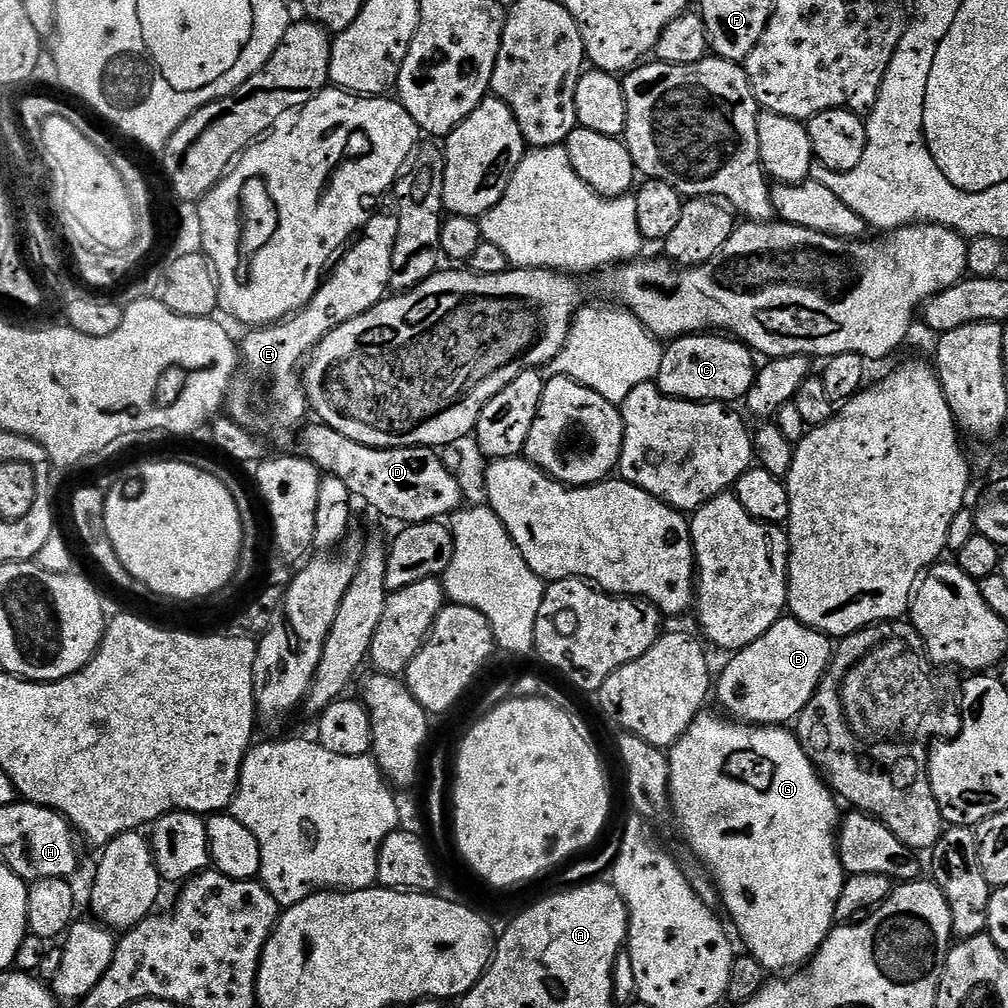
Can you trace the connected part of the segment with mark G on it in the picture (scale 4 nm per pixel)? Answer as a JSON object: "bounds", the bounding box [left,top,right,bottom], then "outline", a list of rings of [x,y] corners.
{"bounds":[668,710,846,974],"outline":[[[711,710],[701,712],[694,718],[694,722],[686,730],[684,737],[678,743],[673,744],[668,752],[670,812],[673,817],[676,815],[676,820],[680,823],[680,832],[684,835],[689,850],[701,860],[697,861],[703,865],[708,875],[711,876],[712,883],[720,891],[720,904],[728,911],[728,916],[732,919],[731,927],[738,930],[747,955],[754,957],[763,966],[765,973],[784,974],[807,964],[836,924],[838,894],[842,894],[842,886],[846,879],[837,848],[838,825],[842,816],[841,813],[836,813],[837,797],[824,783],[816,767],[812,765],[812,759],[804,752],[795,731],[784,726],[741,724],[731,718],[720,716],[715,716]]]}

